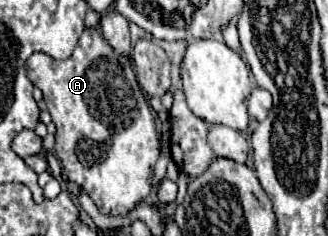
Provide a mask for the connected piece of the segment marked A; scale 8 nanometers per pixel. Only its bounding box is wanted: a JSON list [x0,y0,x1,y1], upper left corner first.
[27,27,159,215]

